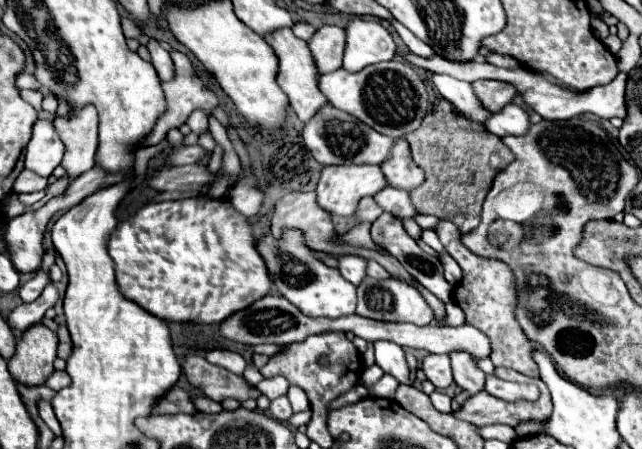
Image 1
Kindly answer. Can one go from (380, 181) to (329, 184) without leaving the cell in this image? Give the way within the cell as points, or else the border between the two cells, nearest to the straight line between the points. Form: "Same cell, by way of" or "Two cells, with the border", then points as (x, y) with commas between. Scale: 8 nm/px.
Same cell, by way of (354, 180)

